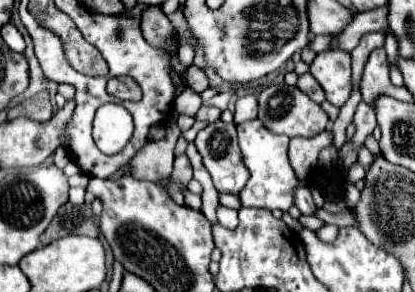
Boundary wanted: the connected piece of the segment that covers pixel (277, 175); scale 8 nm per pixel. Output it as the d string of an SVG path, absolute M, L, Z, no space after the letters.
M259 118L247 120L243 124L237 124L239 132L239 146L243 152L243 162L247 170L251 172L251 178L247 186L241 190L241 206L253 206L253 208L267 208L267 210L289 210L293 206L293 192L299 186L299 180L289 166L287 148L289 148L289 136L271 132Z

